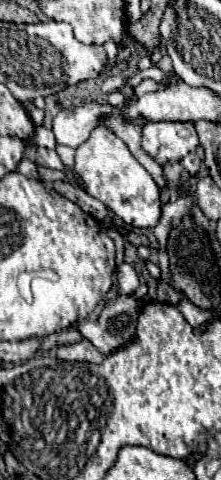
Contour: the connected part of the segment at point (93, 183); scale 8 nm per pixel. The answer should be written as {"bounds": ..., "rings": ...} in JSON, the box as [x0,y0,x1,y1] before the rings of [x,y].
{"bounds":[75,126,161,228],"rings":[[[97,126],[75,152],[75,174],[81,176],[85,190],[113,210],[125,224],[135,228],[153,228],[161,218],[159,186],[151,174],[133,158],[129,148],[107,128]]]}

